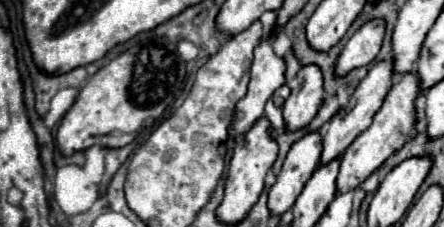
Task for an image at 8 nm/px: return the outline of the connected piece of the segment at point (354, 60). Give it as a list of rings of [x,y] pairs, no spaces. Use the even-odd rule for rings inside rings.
[[[370,20],[362,28],[356,30],[356,34],[348,40],[344,50],[340,52],[336,66],[334,66],[334,76],[342,78],[354,68],[362,68],[370,64],[376,54],[380,52],[384,38],[384,22],[382,20]]]

